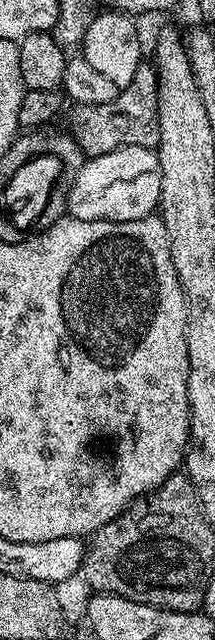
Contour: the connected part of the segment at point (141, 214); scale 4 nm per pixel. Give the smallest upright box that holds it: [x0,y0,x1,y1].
[66,146,162,222]

